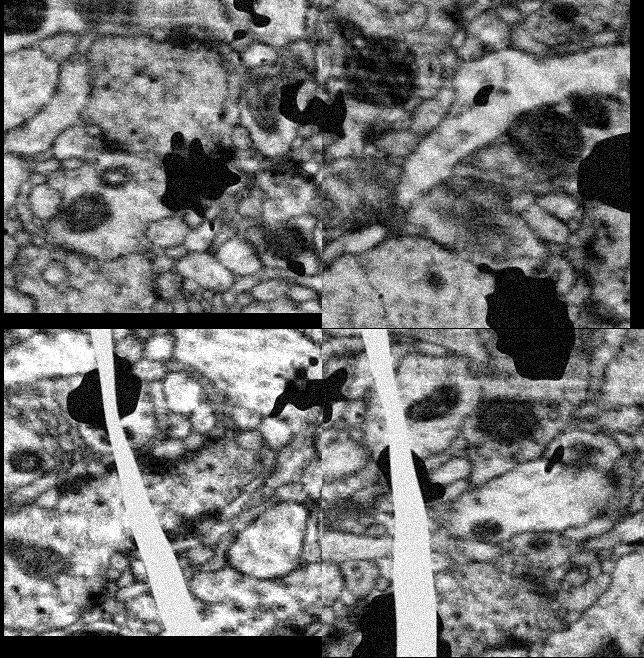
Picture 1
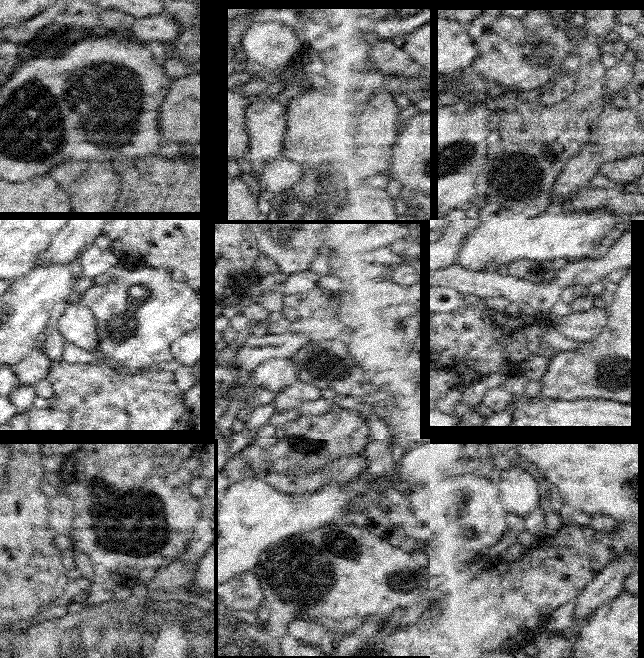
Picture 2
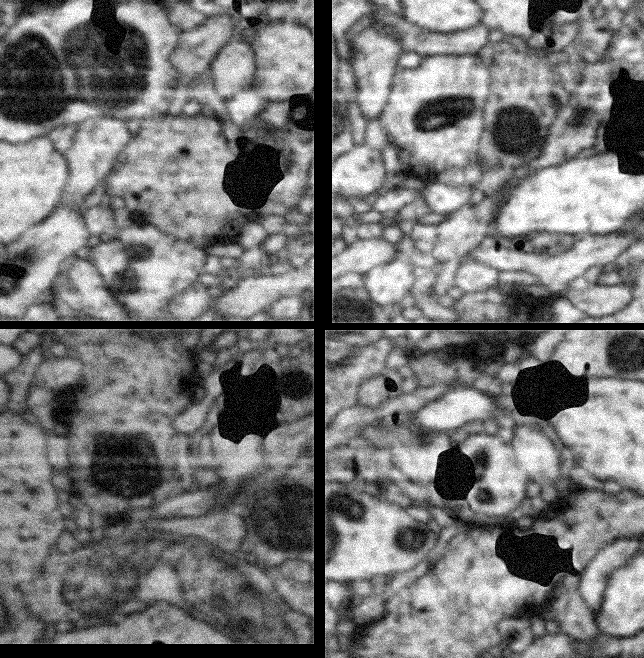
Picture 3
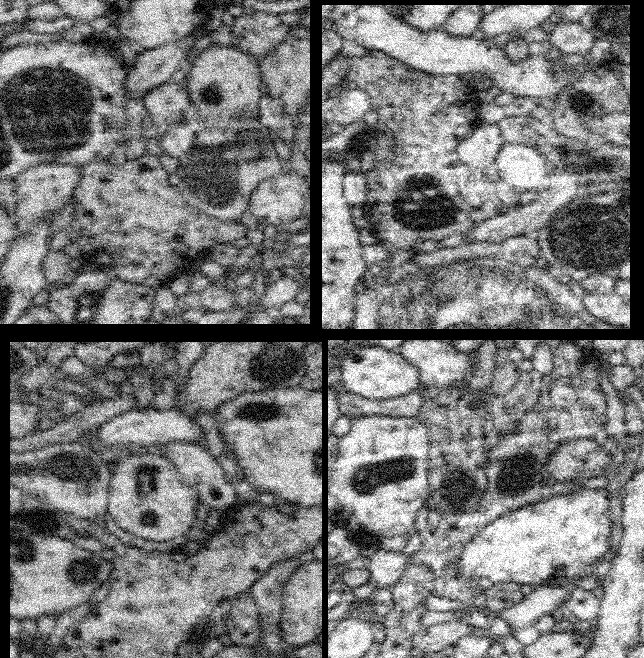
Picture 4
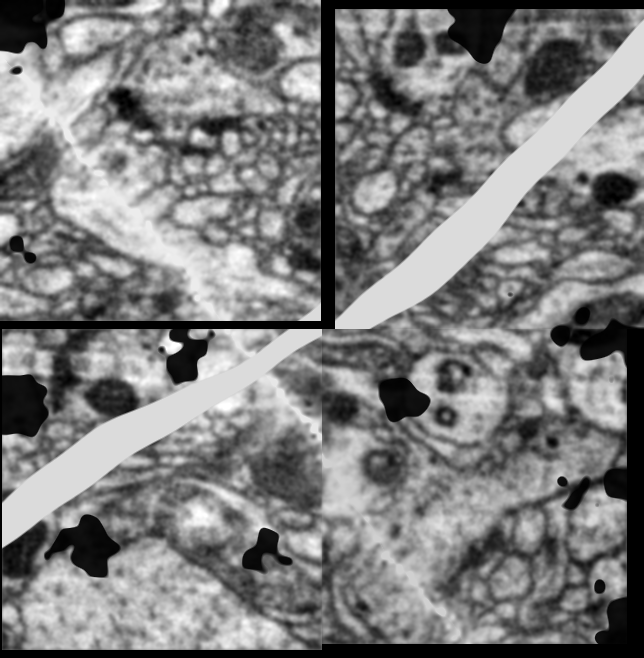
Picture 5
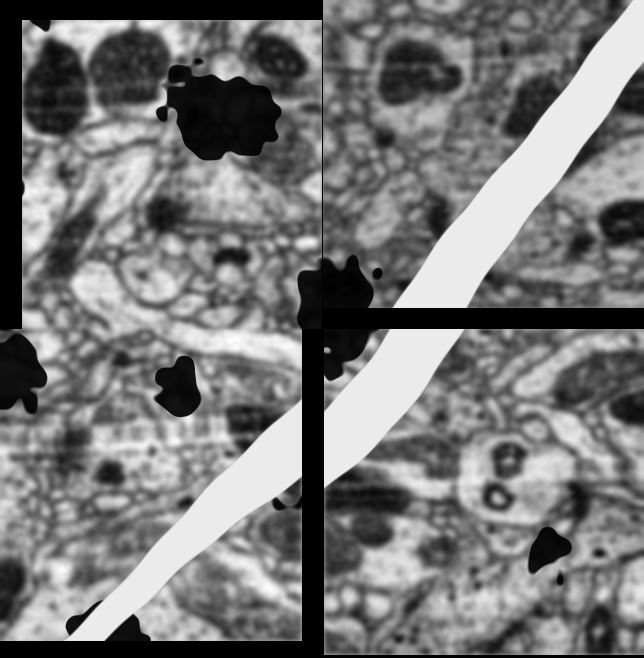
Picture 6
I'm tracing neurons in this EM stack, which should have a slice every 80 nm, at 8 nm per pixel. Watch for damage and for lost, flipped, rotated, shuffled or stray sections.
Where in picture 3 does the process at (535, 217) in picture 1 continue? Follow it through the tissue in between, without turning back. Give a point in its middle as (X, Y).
(307, 598)

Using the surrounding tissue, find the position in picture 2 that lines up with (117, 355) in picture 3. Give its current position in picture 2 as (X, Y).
(113, 402)

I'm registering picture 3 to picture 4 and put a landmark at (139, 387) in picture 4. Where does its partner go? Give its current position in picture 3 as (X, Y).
(487, 362)

